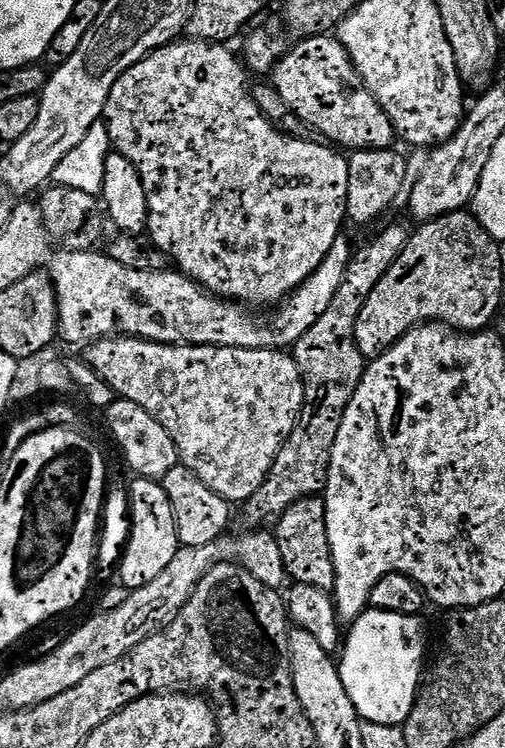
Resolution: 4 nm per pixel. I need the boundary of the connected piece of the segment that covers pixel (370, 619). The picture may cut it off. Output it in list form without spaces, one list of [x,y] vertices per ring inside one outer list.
[[[372,608],[351,621],[349,628],[352,629],[349,632],[347,629],[342,640],[338,667],[342,686],[346,686],[346,694],[350,694],[350,702],[354,702],[354,710],[361,721],[403,726],[410,718],[426,668],[424,624],[420,620],[419,615]]]

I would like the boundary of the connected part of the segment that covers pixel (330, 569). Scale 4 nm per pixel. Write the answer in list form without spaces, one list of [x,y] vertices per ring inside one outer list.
[[[319,495],[306,496],[291,504],[275,521],[274,531],[282,549],[282,562],[286,562],[289,577],[295,583],[318,586],[331,593],[334,586],[334,562],[326,534],[326,506]]]

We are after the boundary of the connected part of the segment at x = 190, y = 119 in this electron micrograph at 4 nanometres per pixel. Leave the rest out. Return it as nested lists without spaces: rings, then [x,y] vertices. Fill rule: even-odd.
[[[180,38],[165,48],[152,52],[145,60],[139,60],[110,90],[110,98],[104,107],[102,117],[108,126],[108,133],[112,139],[113,149],[121,152],[138,170],[142,178],[142,186],[146,190],[148,203],[148,231],[152,236],[151,243],[161,248],[169,261],[184,275],[196,281],[201,288],[226,300],[243,302],[248,306],[256,304],[279,305],[295,292],[318,266],[322,266],[322,258],[330,254],[330,246],[342,234],[340,228],[346,224],[348,207],[346,194],[348,193],[348,161],[335,147],[327,143],[315,144],[299,140],[293,136],[285,136],[272,121],[265,118],[262,110],[254,102],[250,91],[249,73],[242,63],[241,57],[228,49],[224,42],[197,40],[195,38]]]

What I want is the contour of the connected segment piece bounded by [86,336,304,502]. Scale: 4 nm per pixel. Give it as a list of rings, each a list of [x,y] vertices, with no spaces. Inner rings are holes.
[[[110,336],[106,340],[92,341],[87,345],[86,352],[88,352],[86,353],[88,365],[115,390],[119,399],[138,402],[142,410],[146,410],[151,416],[158,418],[162,426],[166,426],[170,438],[174,438],[174,446],[180,455],[180,463],[194,470],[194,474],[198,474],[198,478],[202,478],[202,482],[206,482],[206,486],[210,486],[214,494],[230,502],[248,501],[262,486],[262,482],[266,482],[276,456],[290,438],[292,431],[296,429],[296,424],[300,420],[300,412],[304,409],[304,375],[300,373],[295,355],[278,348],[238,348],[235,346],[215,348],[201,344],[155,344],[153,340],[137,340],[134,336]]]

